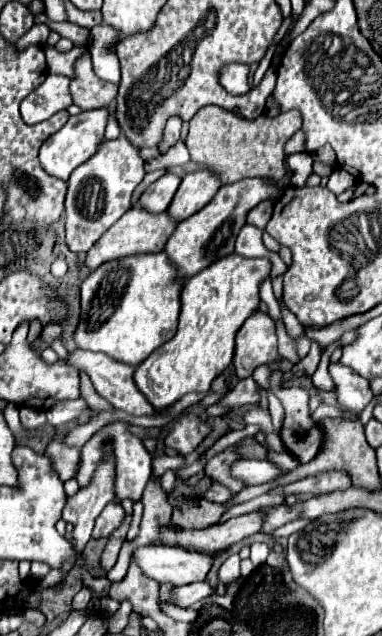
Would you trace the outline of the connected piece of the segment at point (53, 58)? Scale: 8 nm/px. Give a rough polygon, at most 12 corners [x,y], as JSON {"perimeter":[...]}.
{"perimeter":[[45,46],[49,72],[75,78],[75,62],[87,52],[75,46],[57,52]]}

